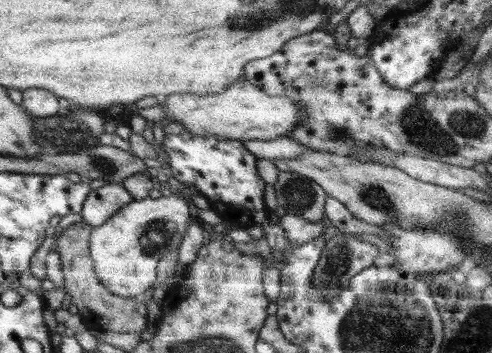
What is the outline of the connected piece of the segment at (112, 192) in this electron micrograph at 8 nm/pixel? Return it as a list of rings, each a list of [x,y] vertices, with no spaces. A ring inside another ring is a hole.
[[[106,184],[88,196],[84,202],[84,211],[80,213],[83,221],[98,227],[134,200],[135,197],[123,184]]]

